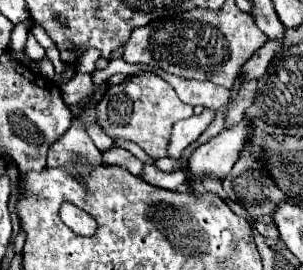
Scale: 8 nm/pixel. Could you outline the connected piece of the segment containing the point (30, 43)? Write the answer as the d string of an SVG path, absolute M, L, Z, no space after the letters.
M29 30L29 34L27 34L27 42L25 42L25 54L31 58L31 60L37 60L37 58L41 58L43 54L45 54L45 48L33 38L33 34L31 34L31 30Z

